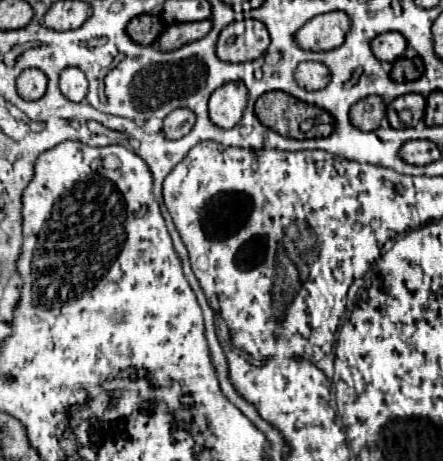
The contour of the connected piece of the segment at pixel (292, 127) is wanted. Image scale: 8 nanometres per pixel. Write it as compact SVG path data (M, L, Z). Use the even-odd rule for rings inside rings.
M270 91L264 93L256 101L256 117L270 127L272 131L280 133L282 137L292 139L310 139L310 137L328 137L336 129L334 117L316 105L298 101L296 97L284 91ZM302 121L312 121L312 129L308 133L300 133L298 125Z

